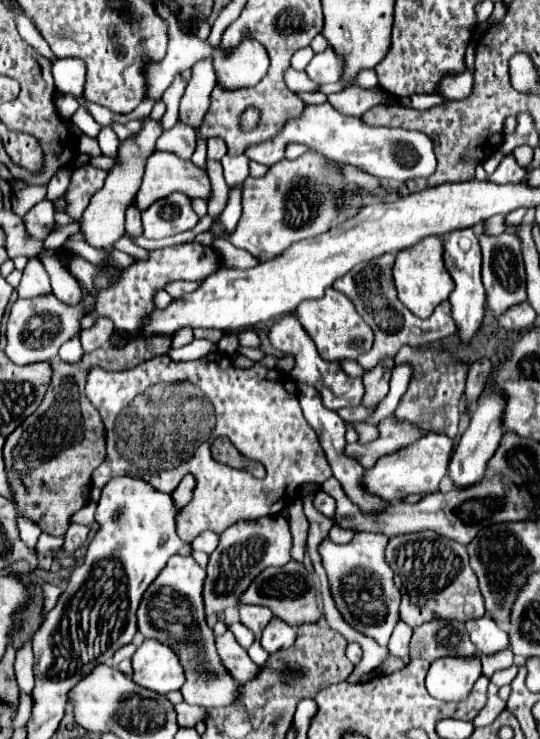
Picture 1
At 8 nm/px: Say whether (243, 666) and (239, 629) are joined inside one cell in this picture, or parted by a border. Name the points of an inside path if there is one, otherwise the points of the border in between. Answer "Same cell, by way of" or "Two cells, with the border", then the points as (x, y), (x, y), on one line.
Two cells, with the border (229, 632), (233, 633), (235, 640), (237, 640), (237, 642), (242, 646), (242, 648), (247, 649)

